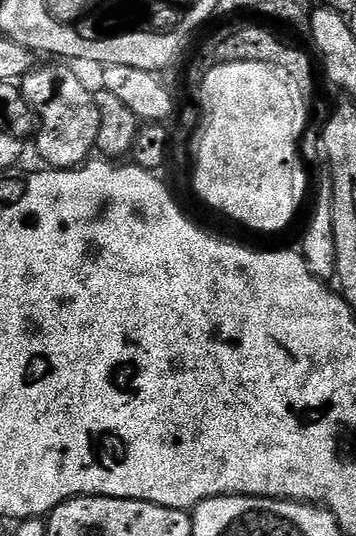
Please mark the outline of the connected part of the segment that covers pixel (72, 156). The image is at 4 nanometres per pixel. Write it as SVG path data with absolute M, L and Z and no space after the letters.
M37 64L29 69L22 78L22 92L38 118L34 142L43 164L53 169L74 169L85 164L96 149L98 107L93 90L84 86L71 64L52 64L56 65Z

